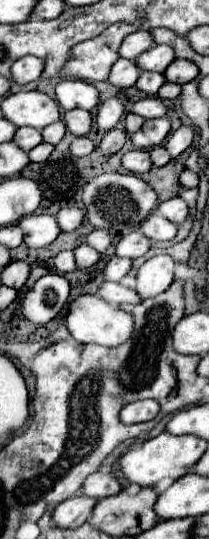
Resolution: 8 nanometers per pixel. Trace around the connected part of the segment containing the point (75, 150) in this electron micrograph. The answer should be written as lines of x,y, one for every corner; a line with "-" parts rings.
79,136
79,138
75,138
71,142
69,150
71,150
73,156
87,156
87,154
91,154
95,150
95,144
87,136

